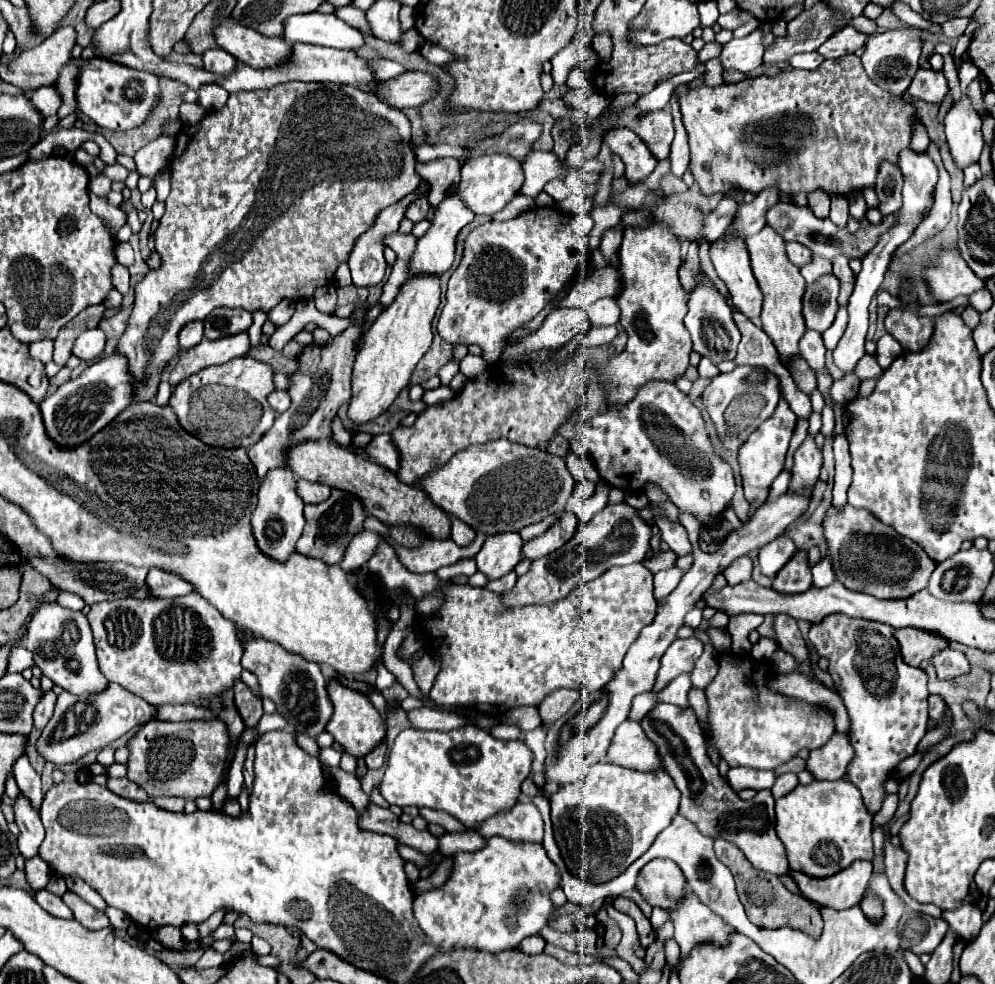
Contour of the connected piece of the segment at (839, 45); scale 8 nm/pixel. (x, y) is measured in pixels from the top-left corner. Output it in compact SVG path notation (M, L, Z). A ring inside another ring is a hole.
M852 25L844 27L842 31L838 31L836 35L832 35L826 43L822 43L818 47L818 53L824 59L838 59L842 55L854 53L858 47L862 47L866 43L866 37L862 33L858 33Z

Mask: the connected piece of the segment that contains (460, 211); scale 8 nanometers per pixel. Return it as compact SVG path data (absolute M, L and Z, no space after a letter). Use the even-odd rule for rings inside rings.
M456 195L446 197L440 203L440 207L434 211L434 219L432 219L430 229L416 243L416 251L414 251L410 265L408 265L408 277L418 277L418 275L438 275L440 277L444 271L448 271L454 263L456 237L462 231L462 227L466 227L472 219L474 219L474 213L470 209L466 209L466 205Z

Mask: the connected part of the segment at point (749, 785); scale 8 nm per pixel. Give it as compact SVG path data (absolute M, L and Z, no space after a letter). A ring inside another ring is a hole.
M730 769L728 783L738 793L742 789L770 789L776 781L774 771L760 771L760 769Z

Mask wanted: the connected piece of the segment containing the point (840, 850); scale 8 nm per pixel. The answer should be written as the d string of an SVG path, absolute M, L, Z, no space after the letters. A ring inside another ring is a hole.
M844 779L838 781L812 781L808 785L798 785L788 795L776 801L776 833L786 847L790 869L806 873L810 877L830 877L840 873L856 859L872 859L872 819L866 813L860 791Z

